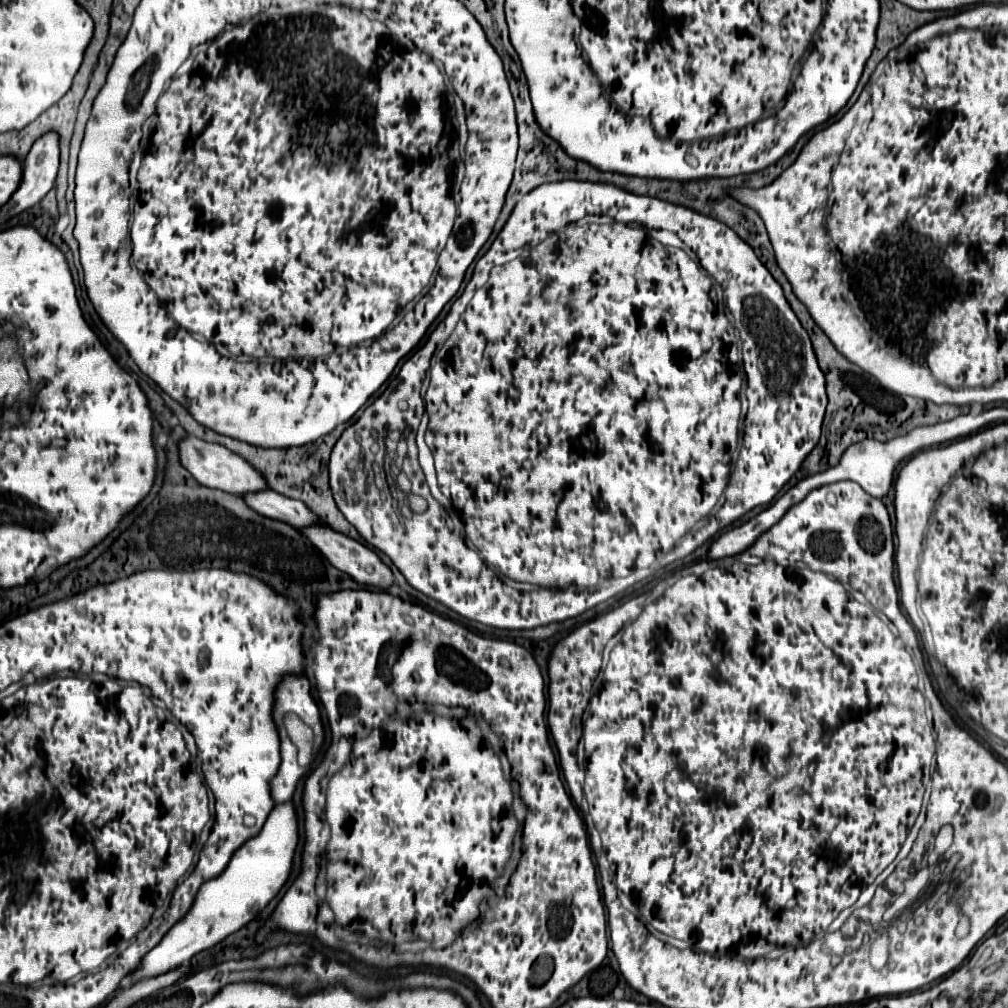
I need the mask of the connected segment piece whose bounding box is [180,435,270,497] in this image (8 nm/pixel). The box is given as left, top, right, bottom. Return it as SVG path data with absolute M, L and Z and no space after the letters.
M188 435L182 443L180 443L180 461L182 465L192 473L192 477L204 485L204 487L212 487L212 489L220 489L224 493L232 493L238 497L244 497L248 493L258 493L258 491L266 491L270 489L264 475L254 469L246 459L242 459L240 455L228 451L222 445L216 443L206 443L194 435Z

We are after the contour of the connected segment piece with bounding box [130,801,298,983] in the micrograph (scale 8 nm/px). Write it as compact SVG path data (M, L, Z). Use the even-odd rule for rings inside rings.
M292 801L276 805L268 815L258 837L246 841L230 859L226 871L212 881L206 881L184 919L180 919L164 939L142 959L138 971L130 975L130 983L136 983L144 977L162 975L178 965L190 963L198 953L212 949L216 943L226 939L230 933L238 931L246 923L250 923L256 911L262 911L286 885L294 853L298 847L298 815ZM256 909L256 911L252 911Z

